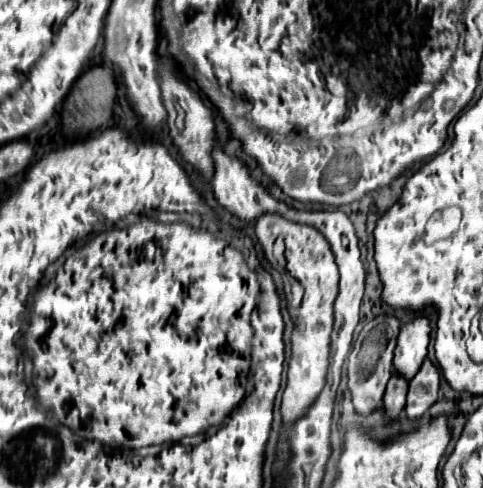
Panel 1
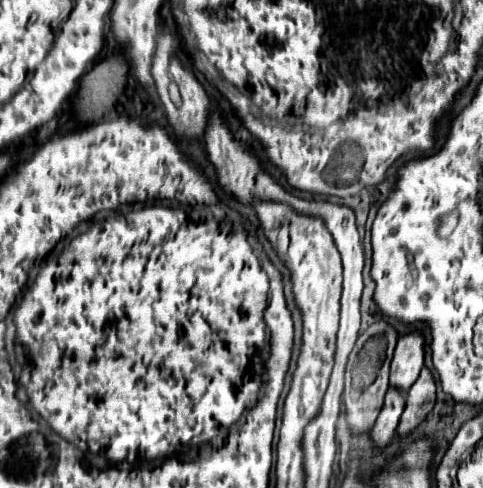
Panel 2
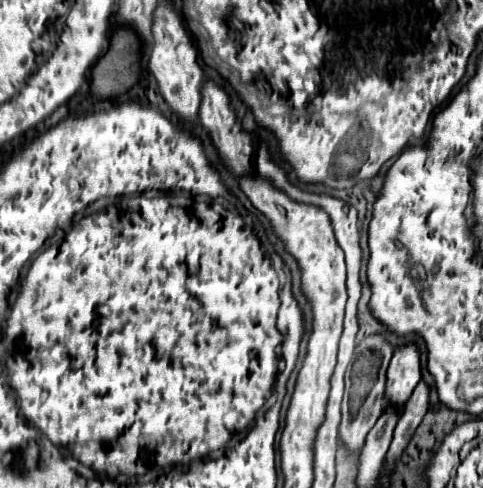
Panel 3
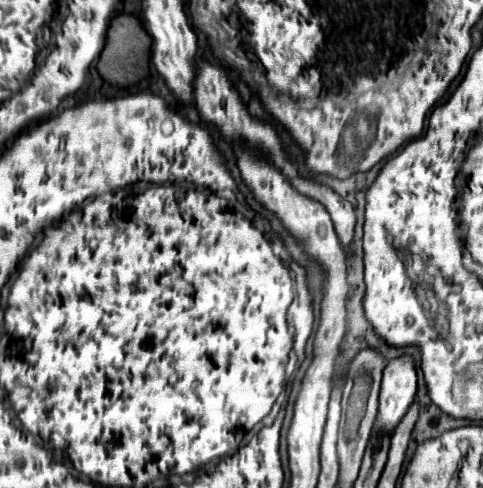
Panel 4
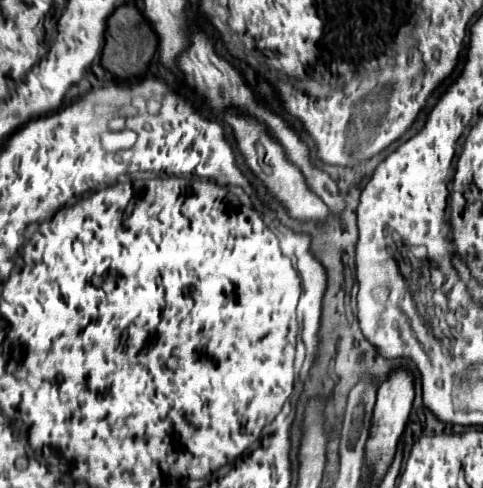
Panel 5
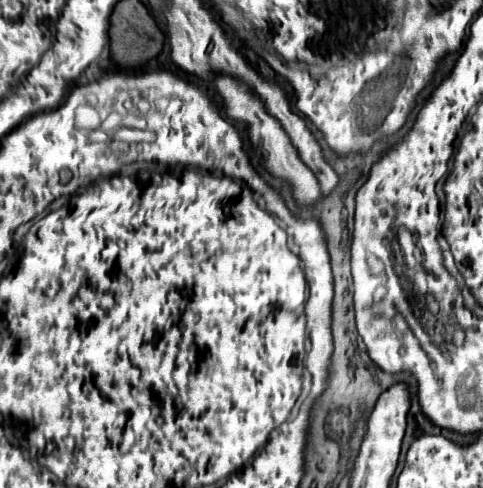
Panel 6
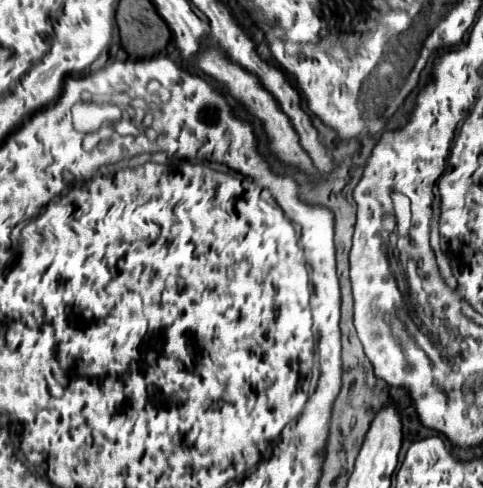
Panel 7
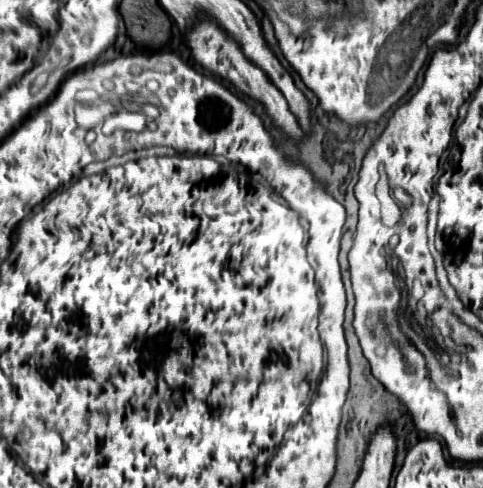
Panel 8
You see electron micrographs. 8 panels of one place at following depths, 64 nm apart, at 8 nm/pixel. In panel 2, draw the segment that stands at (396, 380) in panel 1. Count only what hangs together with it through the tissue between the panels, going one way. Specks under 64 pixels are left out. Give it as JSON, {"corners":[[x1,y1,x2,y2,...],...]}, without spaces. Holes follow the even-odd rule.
{"corners":[[390,388,388,394,386,394,384,408,382,408,374,428,370,430,370,438,372,438,372,444,374,444,376,450,386,448,388,442,392,440,402,410,404,410,404,394,394,390,394,388]]}

